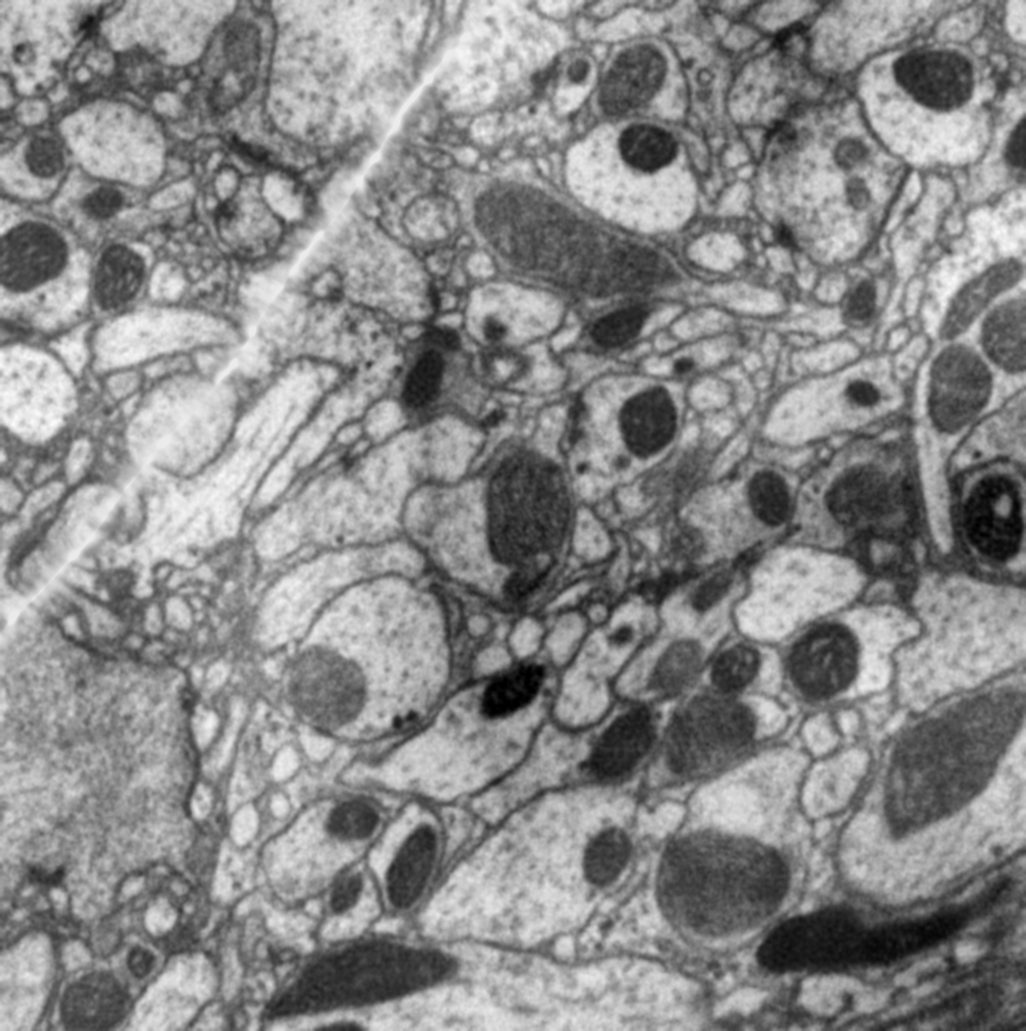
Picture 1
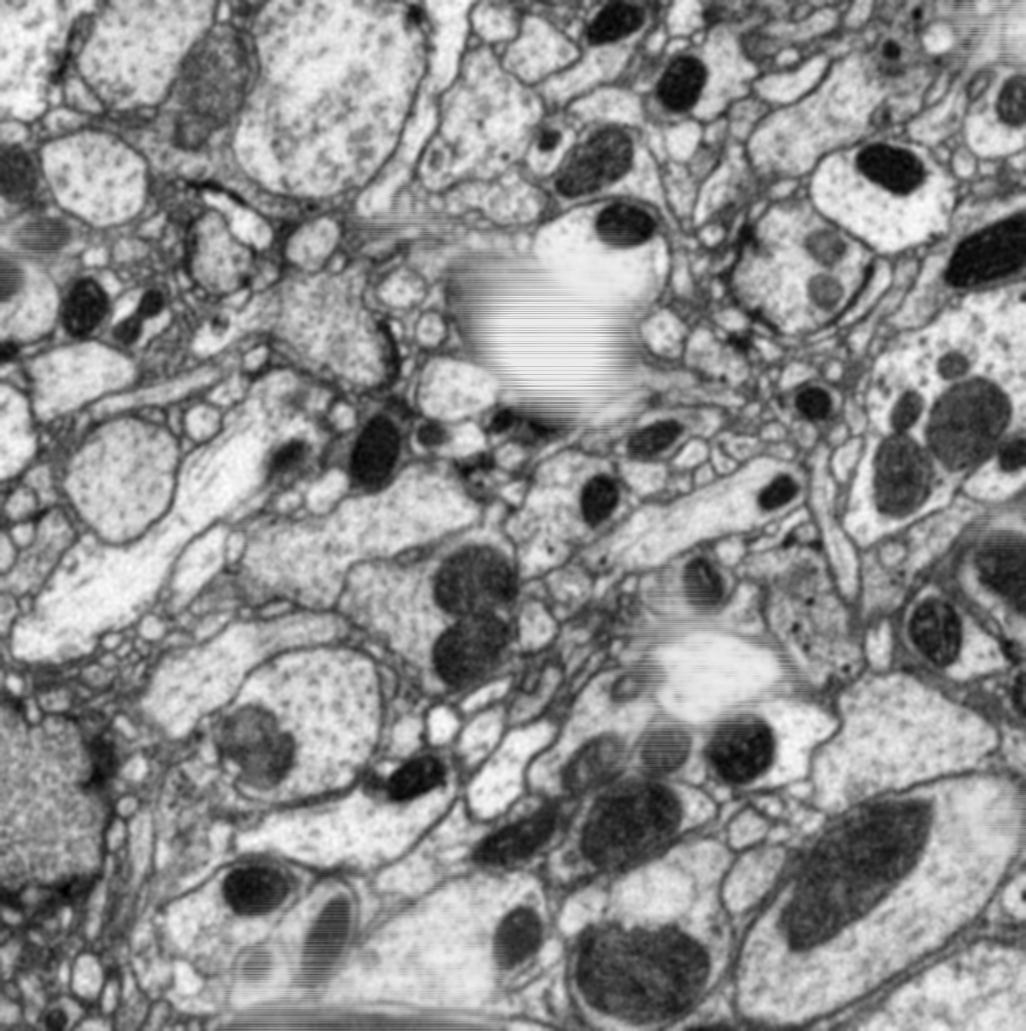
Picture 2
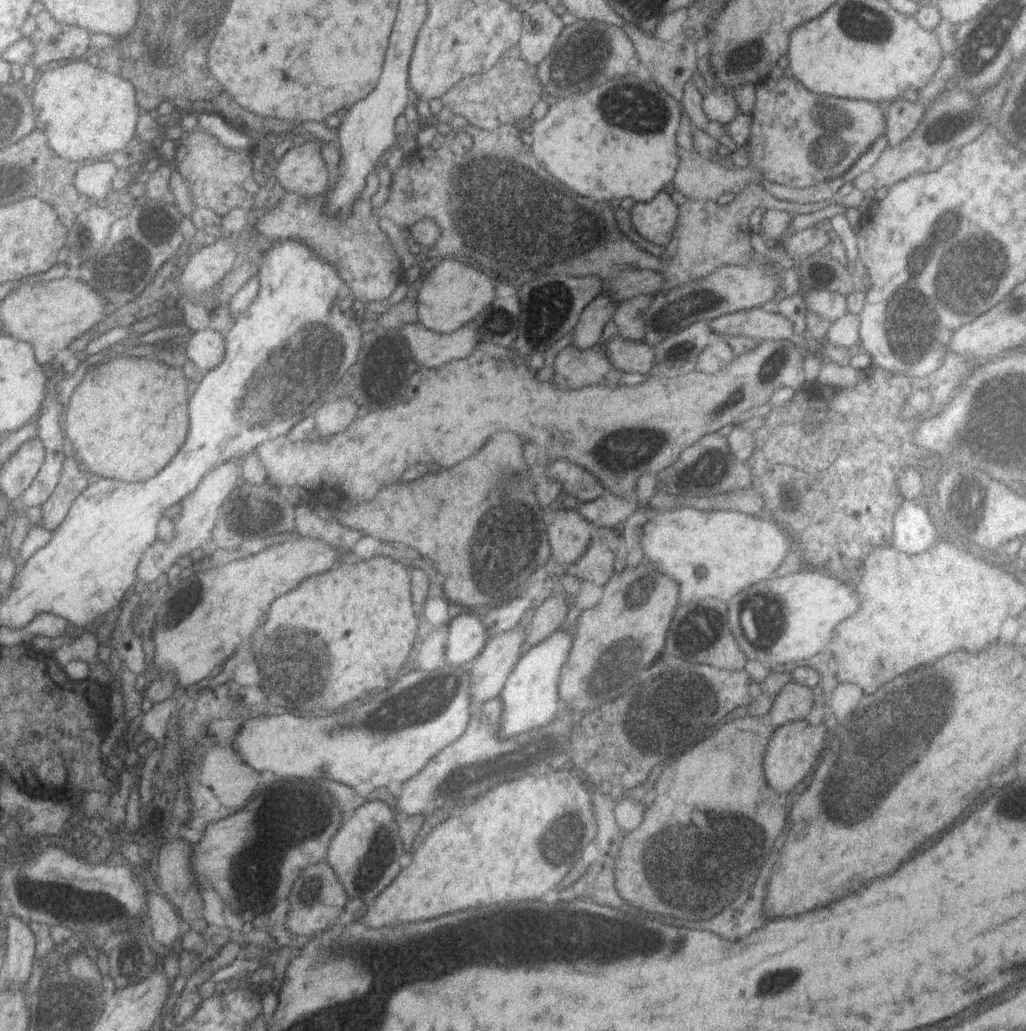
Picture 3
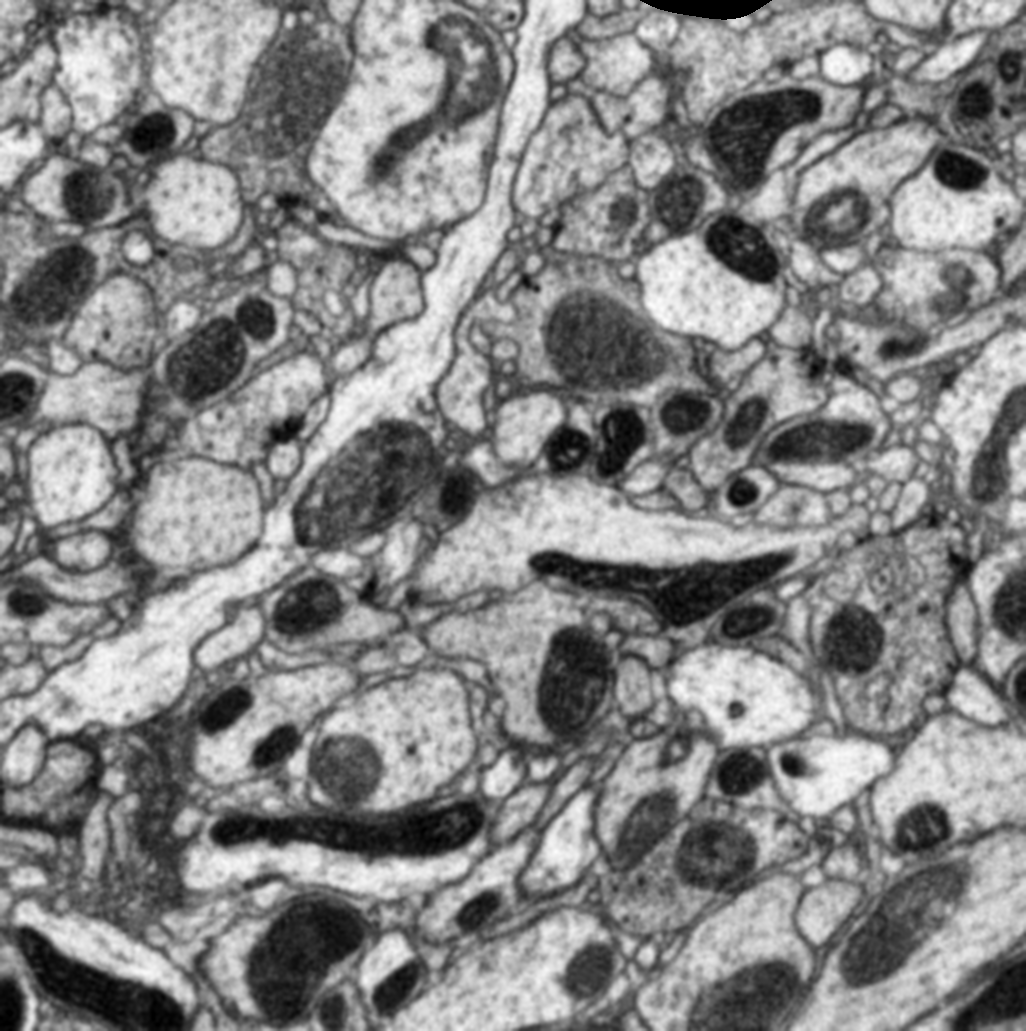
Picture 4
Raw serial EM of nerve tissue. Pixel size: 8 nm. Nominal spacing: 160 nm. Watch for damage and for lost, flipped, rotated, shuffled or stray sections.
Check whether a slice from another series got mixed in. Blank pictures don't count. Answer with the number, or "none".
none

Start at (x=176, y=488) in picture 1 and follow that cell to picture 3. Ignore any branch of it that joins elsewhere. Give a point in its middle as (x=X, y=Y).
(x=288, y=350)

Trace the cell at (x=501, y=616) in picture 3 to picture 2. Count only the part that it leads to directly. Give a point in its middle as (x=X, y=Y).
(x=495, y=691)

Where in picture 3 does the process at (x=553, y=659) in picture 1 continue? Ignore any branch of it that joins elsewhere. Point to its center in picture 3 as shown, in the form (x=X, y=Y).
(x=501, y=654)

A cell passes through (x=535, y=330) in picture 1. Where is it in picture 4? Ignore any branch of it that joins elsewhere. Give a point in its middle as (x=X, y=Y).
(x=524, y=425)

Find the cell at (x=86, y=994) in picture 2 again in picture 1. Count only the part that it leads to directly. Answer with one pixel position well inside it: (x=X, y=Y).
(x=159, y=919)

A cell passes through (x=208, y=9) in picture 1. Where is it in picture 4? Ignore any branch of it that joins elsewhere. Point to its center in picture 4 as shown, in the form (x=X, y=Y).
(x=204, y=48)

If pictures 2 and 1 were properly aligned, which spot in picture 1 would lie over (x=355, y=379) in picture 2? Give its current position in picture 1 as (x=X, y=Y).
(x=398, y=315)

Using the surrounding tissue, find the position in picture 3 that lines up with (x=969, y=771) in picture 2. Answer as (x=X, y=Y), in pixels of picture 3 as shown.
(x=1012, y=621)

